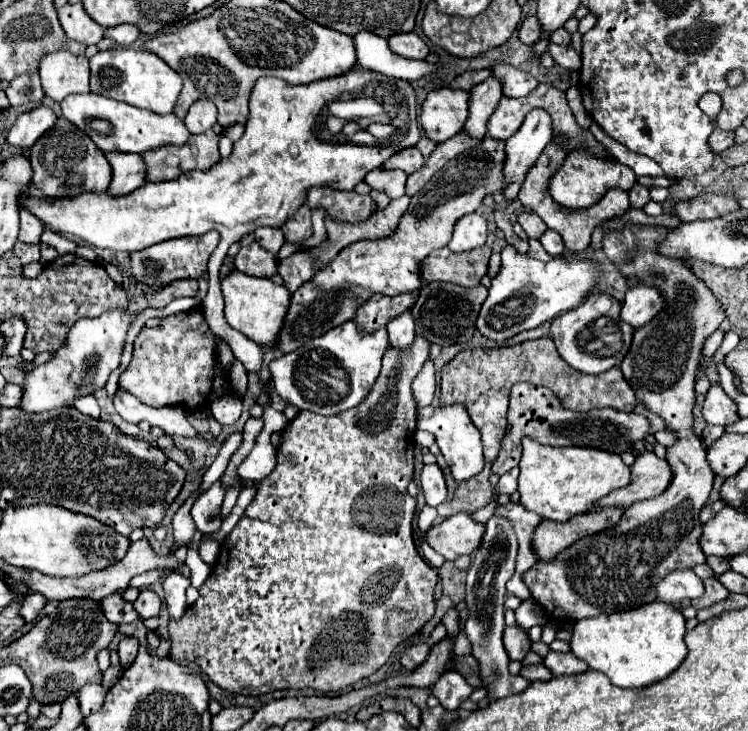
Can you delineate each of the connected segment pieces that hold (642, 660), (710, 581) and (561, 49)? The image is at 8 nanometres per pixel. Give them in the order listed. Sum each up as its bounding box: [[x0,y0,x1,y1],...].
[[570,600,688,688],[694,578,730,608],[548,44,580,70]]

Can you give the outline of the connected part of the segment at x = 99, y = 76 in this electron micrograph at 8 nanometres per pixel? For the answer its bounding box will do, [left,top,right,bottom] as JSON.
[90,48,182,114]

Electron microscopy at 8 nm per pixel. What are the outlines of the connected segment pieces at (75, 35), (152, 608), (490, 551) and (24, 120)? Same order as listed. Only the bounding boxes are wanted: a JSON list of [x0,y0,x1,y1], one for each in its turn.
[[58,4,104,44],[134,590,162,620],[464,516,528,702],[8,106,58,148]]

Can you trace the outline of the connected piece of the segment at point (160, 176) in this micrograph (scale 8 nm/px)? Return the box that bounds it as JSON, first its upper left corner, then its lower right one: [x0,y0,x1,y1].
[142,130,218,182]

